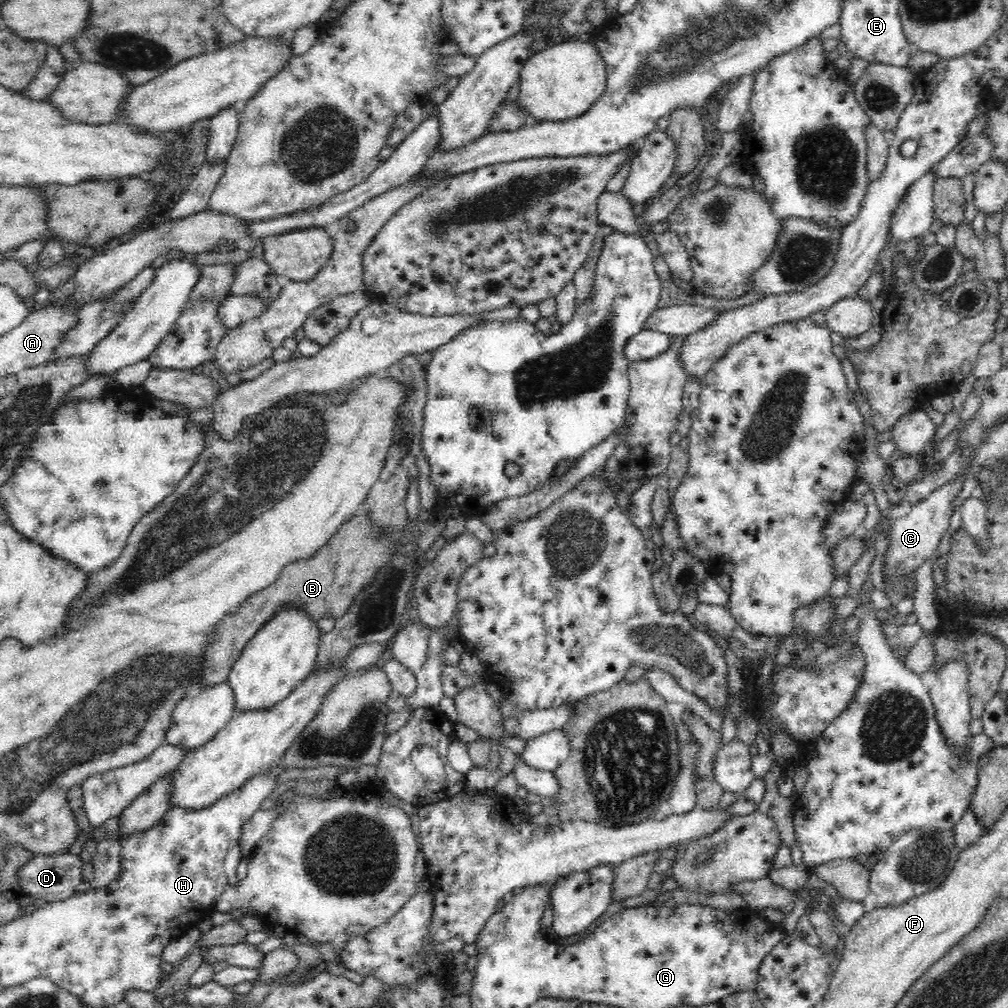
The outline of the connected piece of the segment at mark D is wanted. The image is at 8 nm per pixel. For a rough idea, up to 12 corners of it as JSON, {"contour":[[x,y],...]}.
{"contour":[[70,852],[35,853],[17,872],[29,899],[76,893],[84,862]]}

